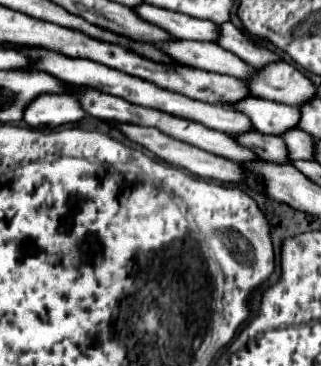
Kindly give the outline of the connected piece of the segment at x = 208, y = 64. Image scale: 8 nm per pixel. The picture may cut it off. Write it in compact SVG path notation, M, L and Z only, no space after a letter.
M178 39L164 43L162 51L166 51L170 57L174 57L184 65L198 67L204 71L230 75L236 79L252 79L258 75L256 67L238 59L238 55L224 51L222 47L218 47L218 43L198 43L198 41Z

